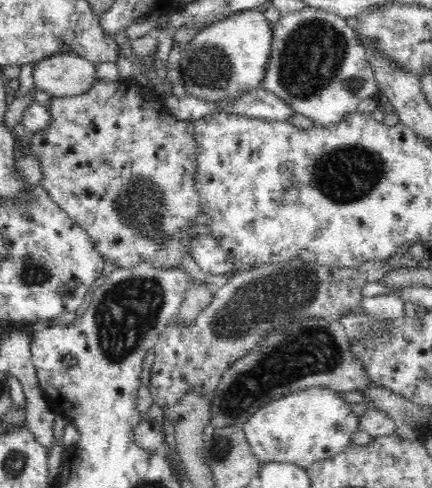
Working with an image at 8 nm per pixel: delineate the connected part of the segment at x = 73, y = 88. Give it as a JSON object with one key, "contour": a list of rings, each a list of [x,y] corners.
{"contour":[[[70,53],[52,55],[32,62],[32,77],[34,90],[42,90],[54,97],[82,94],[98,79],[95,63]]]}

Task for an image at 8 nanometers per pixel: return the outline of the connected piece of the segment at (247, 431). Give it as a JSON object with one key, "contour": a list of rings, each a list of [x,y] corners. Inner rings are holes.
{"contour":[[[322,387],[283,396],[259,408],[241,427],[260,463],[290,463],[307,469],[310,464],[338,455],[350,447],[350,434],[358,432],[358,416],[342,402],[340,392]]]}

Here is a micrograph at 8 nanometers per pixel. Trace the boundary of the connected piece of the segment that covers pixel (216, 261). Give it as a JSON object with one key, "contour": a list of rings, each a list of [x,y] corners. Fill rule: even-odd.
{"contour":[[[210,235],[192,238],[189,255],[203,272],[225,275],[234,269],[234,263],[228,259],[227,253],[218,247]]]}

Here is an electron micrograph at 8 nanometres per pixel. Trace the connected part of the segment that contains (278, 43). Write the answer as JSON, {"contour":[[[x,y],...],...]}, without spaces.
{"contour":[[[307,6],[298,12],[281,16],[272,25],[272,46],[268,64],[264,70],[264,80],[258,84],[276,95],[292,108],[294,114],[301,114],[320,127],[331,127],[356,112],[360,100],[375,98],[379,94],[374,71],[366,61],[364,45],[359,42],[358,32],[346,25],[346,19],[319,8]]]}

